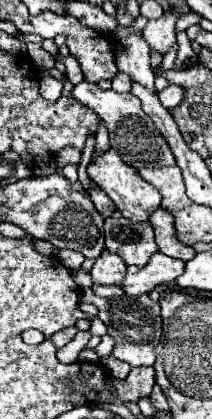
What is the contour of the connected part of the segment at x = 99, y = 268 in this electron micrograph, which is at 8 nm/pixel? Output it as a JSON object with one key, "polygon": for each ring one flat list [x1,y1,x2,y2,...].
{"polygon":[[105,250,91,268,91,280,93,284,101,284,101,286,117,286,125,278,125,272,127,272,127,264,117,254]]}

